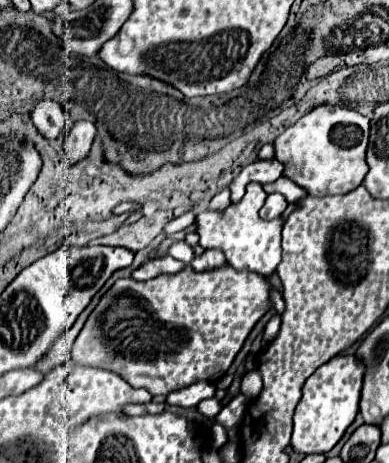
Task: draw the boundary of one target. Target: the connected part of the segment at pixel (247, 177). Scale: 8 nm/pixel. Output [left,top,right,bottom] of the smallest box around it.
[230,159,282,201]

